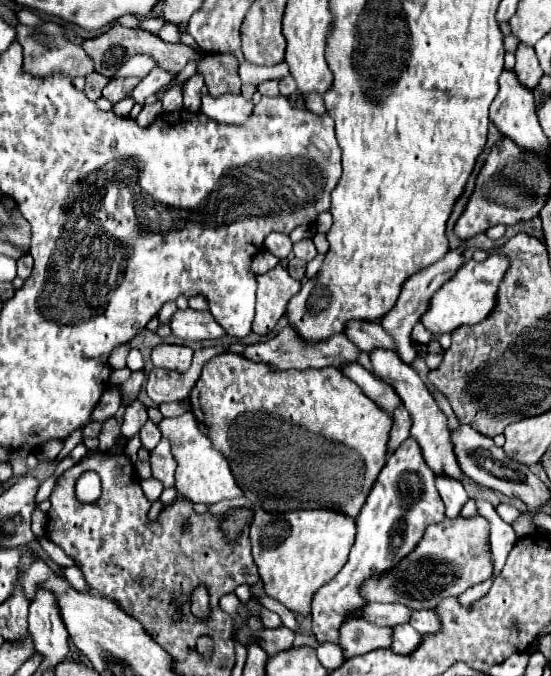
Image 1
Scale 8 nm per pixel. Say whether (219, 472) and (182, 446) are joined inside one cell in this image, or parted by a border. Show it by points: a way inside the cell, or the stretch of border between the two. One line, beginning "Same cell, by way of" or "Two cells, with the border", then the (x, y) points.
Same cell, by way of (201, 458)

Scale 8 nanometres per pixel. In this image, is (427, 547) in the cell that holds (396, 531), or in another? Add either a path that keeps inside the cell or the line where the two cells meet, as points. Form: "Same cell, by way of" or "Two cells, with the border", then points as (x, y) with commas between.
Two cells, with the border (388, 572), (397, 563), (400, 563), (403, 557), (409, 556), (409, 553), (413, 552), (413, 549), (421, 541), (429, 525), (437, 524), (446, 518)

